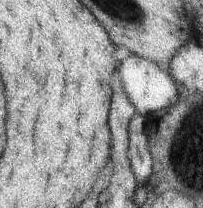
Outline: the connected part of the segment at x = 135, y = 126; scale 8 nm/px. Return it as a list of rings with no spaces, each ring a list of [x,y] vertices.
[[[136,113],[129,124],[128,160],[136,181],[146,185],[152,175],[152,157],[148,151],[148,135],[146,133],[146,116]]]

